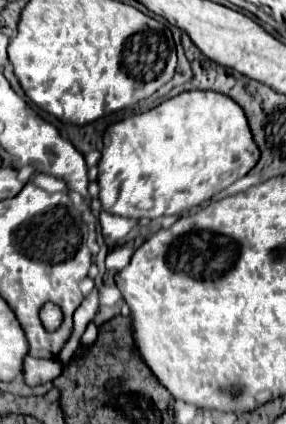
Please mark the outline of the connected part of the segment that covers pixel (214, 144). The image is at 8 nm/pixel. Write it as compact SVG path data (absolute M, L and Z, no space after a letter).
M209 90L183 92L175 98L165 100L149 112L115 122L105 130L101 154L103 158L99 162L97 178L101 190L101 206L109 214L133 220L179 216L181 212L203 204L217 192L231 186L235 180L239 180L251 168L255 168L255 164L261 158L261 152L253 140L253 132L241 106L233 102L233 98Z

